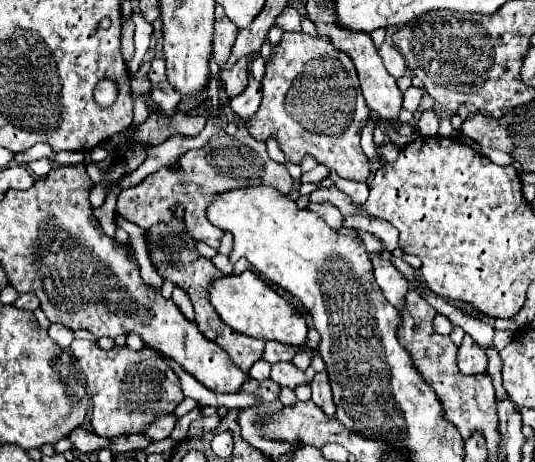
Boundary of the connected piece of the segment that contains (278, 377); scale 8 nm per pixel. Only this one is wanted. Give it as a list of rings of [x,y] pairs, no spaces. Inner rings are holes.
[[[278,362],[276,366],[272,366],[270,378],[280,384],[280,386],[288,386],[288,388],[296,388],[300,384],[308,384],[308,378],[304,372],[300,372],[292,362]]]

